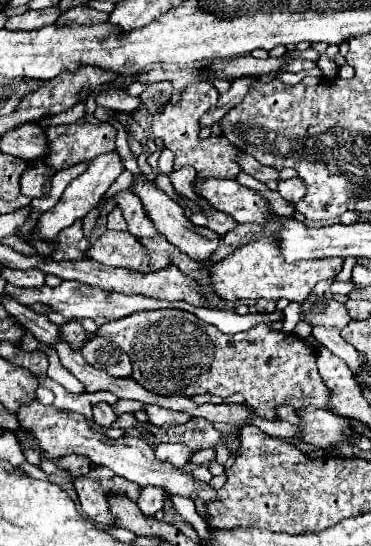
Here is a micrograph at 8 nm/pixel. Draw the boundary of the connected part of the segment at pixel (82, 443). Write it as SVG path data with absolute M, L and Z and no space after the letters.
M37 400L27 404L27 406L21 406L21 412L17 412L17 418L19 418L21 428L29 430L39 440L39 450L23 446L27 462L31 462L31 464L39 464L41 456L57 460L57 458L67 456L67 454L83 454L93 464L107 466L117 476L121 476L129 482L135 482L141 488L159 486L169 494L183 494L183 496L189 496L189 498L199 496L203 502L209 502L215 496L215 490L209 484L195 480L189 472L185 472L181 468L175 468L173 464L157 460L151 446L149 446L149 442L143 436L123 436L123 438L117 438L117 440L107 438L101 432L93 432L87 426L87 422L81 414L71 412L71 410L59 410L55 406L45 406Z

